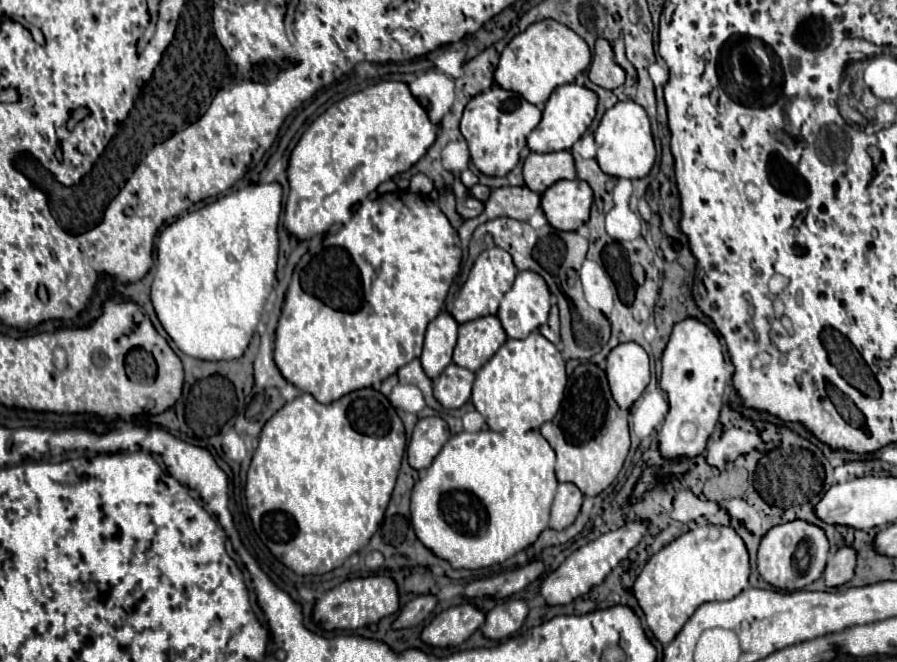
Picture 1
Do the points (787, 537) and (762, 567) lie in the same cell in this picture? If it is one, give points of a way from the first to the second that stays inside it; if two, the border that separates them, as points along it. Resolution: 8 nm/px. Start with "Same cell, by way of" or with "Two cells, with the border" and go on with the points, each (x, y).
Same cell, by way of (784, 551)

